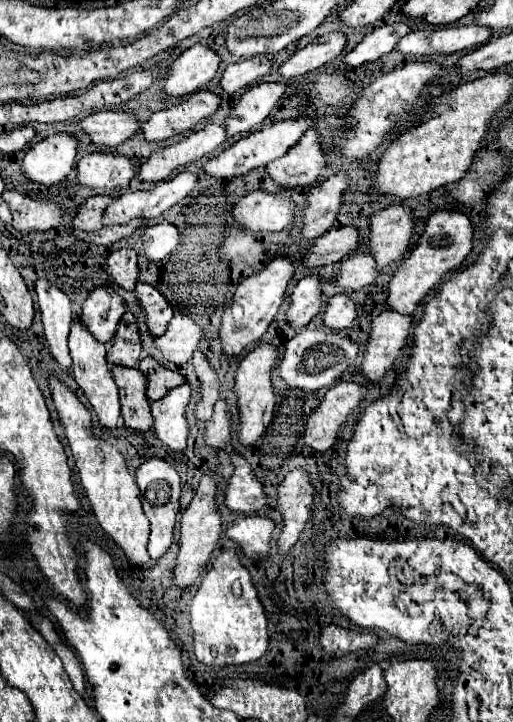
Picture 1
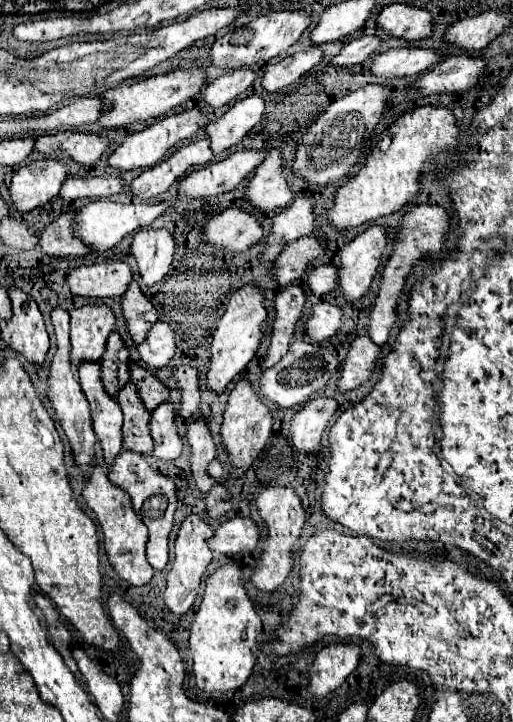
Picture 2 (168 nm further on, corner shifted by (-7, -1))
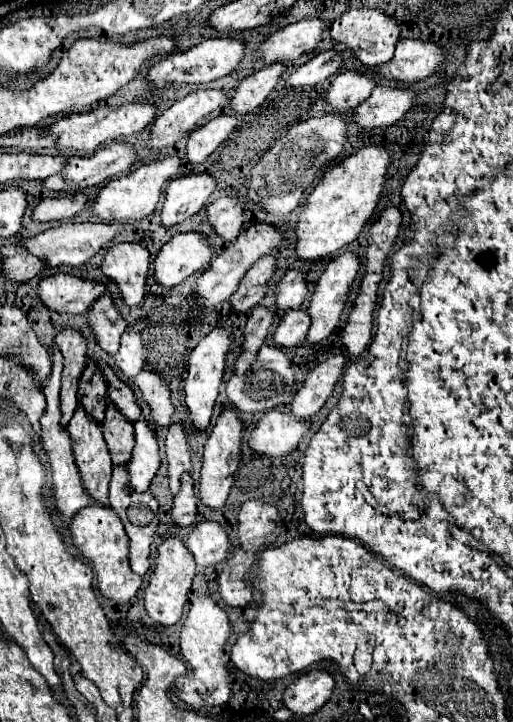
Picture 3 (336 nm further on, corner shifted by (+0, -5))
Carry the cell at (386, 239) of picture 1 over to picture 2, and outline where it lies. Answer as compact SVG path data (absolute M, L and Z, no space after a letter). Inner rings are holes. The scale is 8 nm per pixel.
M372 225L340 251L338 287L342 291L342 305L354 303L370 289L386 243L386 231L378 225Z

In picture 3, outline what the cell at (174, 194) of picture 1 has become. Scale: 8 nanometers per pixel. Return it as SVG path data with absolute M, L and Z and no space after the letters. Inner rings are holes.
M83 221L83 223L59 223L57 227L41 231L37 237L23 241L23 245L29 249L29 253L43 257L47 261L47 267L59 267L59 265L69 265L69 267L79 267L87 263L93 255L99 253L115 235L119 235L125 229L123 223L95 223L95 221Z

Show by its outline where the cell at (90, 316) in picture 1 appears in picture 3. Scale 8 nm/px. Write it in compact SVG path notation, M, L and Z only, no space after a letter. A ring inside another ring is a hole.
M67 327L57 333L55 343L59 345L65 369L61 375L61 425L67 425L69 419L75 413L77 407L77 385L81 379L81 373L87 367L87 337L73 327Z

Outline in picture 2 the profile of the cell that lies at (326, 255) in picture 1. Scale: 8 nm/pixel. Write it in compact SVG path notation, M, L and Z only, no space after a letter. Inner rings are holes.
M300 237L296 241L290 241L278 255L278 259L272 263L274 281L282 287L290 285L292 281L300 279L306 273L308 265L324 251L326 243L320 243L314 237Z

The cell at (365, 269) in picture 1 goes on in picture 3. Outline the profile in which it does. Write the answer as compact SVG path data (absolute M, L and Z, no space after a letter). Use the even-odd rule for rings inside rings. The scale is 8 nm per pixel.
M291 269L279 281L277 307L279 309L299 309L307 299L307 279L299 269Z

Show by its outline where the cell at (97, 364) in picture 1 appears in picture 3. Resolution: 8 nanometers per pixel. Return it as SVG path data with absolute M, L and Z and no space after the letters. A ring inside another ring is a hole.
M77 407L69 421L69 433L73 439L75 463L79 467L81 479L87 493L101 505L109 505L107 489L111 481L113 463L109 461L109 451L105 439L101 437L101 425L91 421L85 409Z

